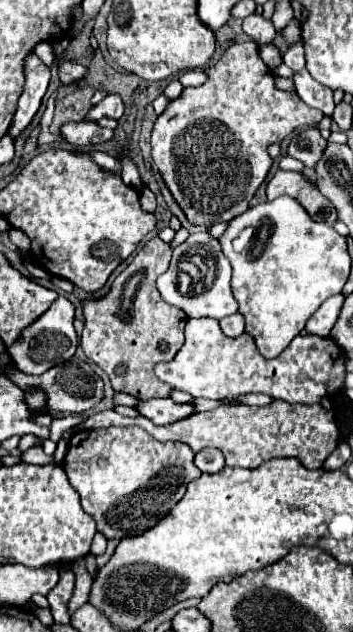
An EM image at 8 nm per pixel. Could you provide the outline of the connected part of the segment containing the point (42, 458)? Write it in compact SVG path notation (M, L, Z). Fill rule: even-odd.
M36 445L36 447L28 449L26 453L22 453L22 459L26 463L34 463L34 465L62 465L62 461L56 461L54 457L48 457L42 451L42 445Z

